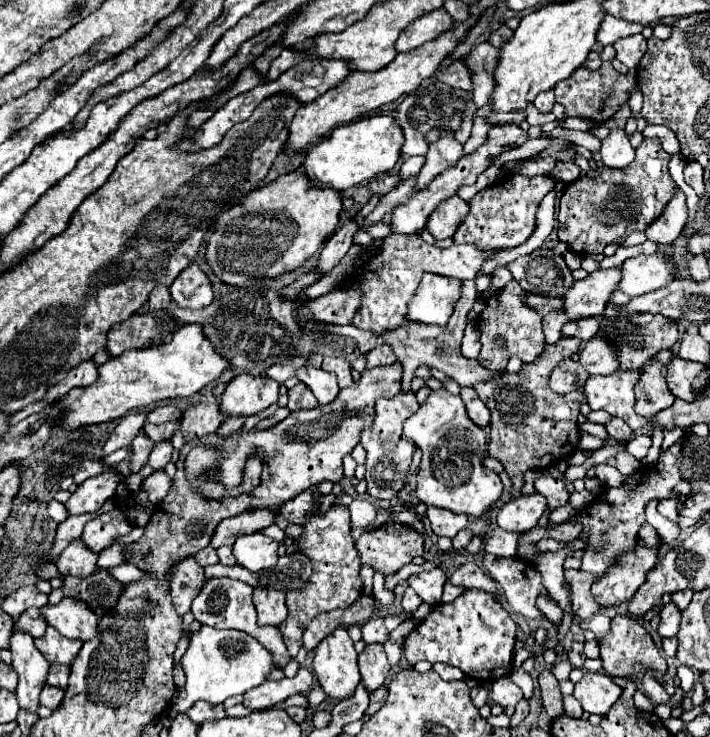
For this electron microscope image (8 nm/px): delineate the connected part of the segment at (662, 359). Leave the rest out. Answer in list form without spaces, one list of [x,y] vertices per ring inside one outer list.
[[[663,349],[663,353],[657,353],[657,357],[651,359],[651,365],[641,369],[641,377],[637,381],[637,389],[635,389],[635,411],[643,417],[651,417],[663,409],[667,409],[669,405],[673,405],[675,397],[667,387],[665,381],[665,369],[669,365],[669,361],[673,359],[673,351],[671,349]]]

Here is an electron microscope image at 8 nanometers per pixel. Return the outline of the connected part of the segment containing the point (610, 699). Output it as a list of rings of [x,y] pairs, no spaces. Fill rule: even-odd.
[[[603,671],[585,673],[573,693],[587,713],[605,715],[621,695],[621,687]]]

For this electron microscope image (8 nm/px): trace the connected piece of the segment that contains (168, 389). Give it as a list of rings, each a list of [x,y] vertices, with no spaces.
[[[183,325],[171,341],[159,347],[147,347],[123,353],[109,359],[99,367],[99,379],[85,387],[73,389],[55,407],[61,413],[57,421],[63,427],[77,429],[81,425],[105,423],[119,419],[137,407],[153,405],[155,401],[173,397],[191,397],[205,385],[219,379],[219,375],[229,369],[229,359],[221,357],[213,343],[203,335],[199,325]]]

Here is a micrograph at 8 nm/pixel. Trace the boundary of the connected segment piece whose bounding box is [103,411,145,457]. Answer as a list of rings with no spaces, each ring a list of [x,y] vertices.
[[[145,411],[139,413],[131,413],[127,417],[121,419],[121,423],[115,427],[115,431],[109,435],[107,443],[103,445],[103,457],[107,457],[109,453],[131,445],[133,437],[137,435],[137,431],[145,425]]]

